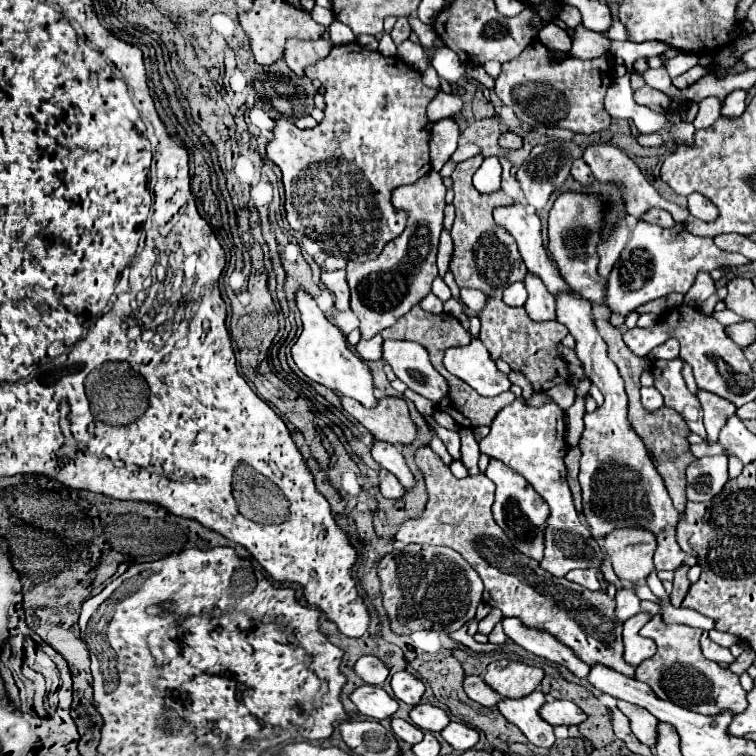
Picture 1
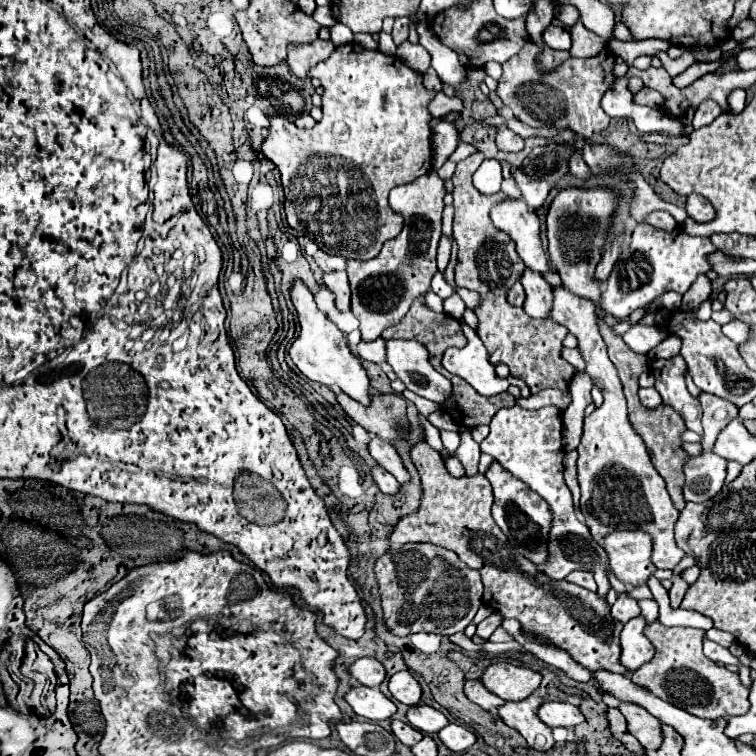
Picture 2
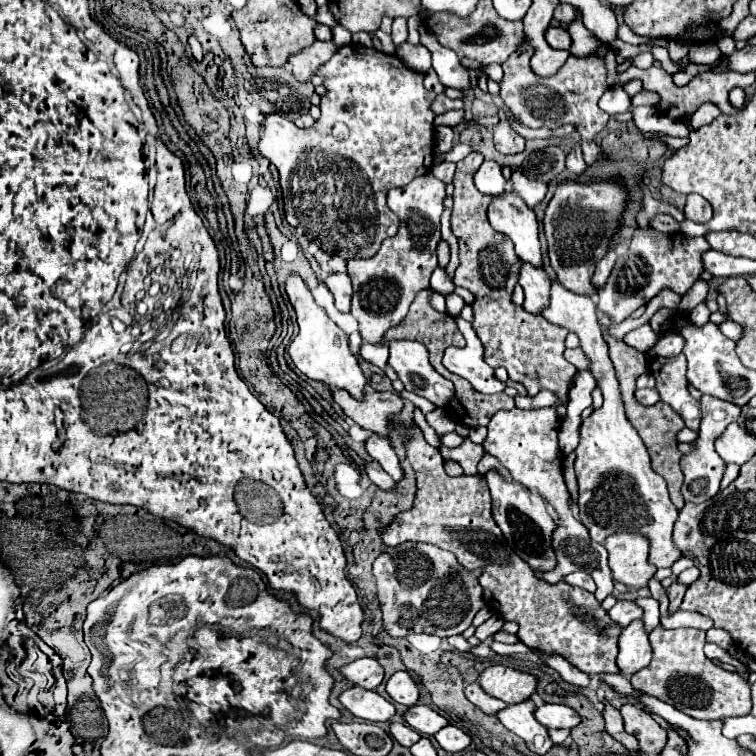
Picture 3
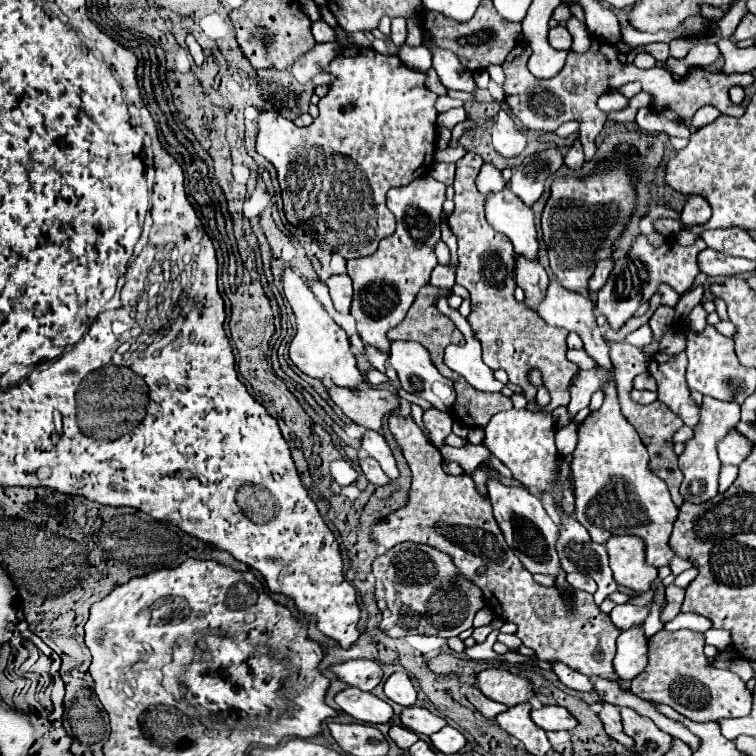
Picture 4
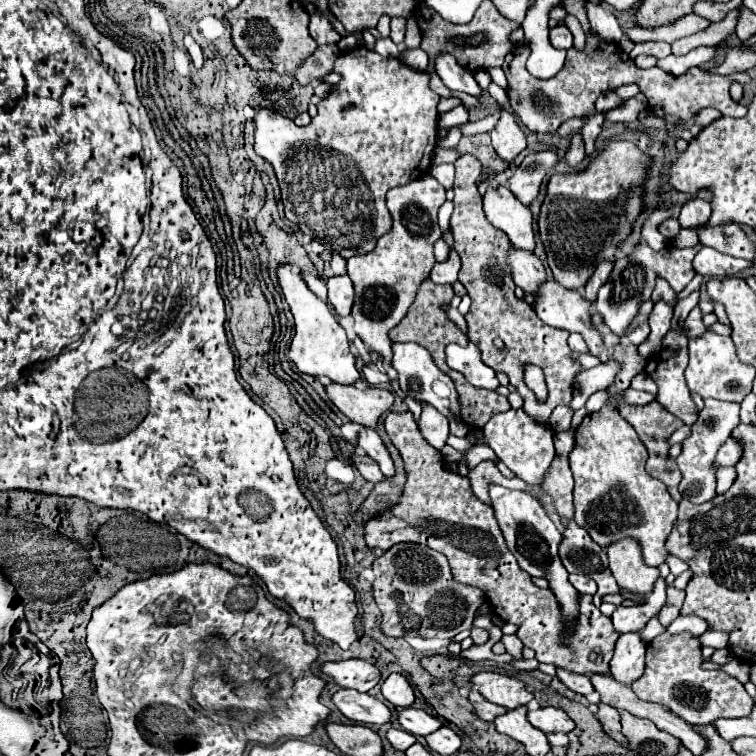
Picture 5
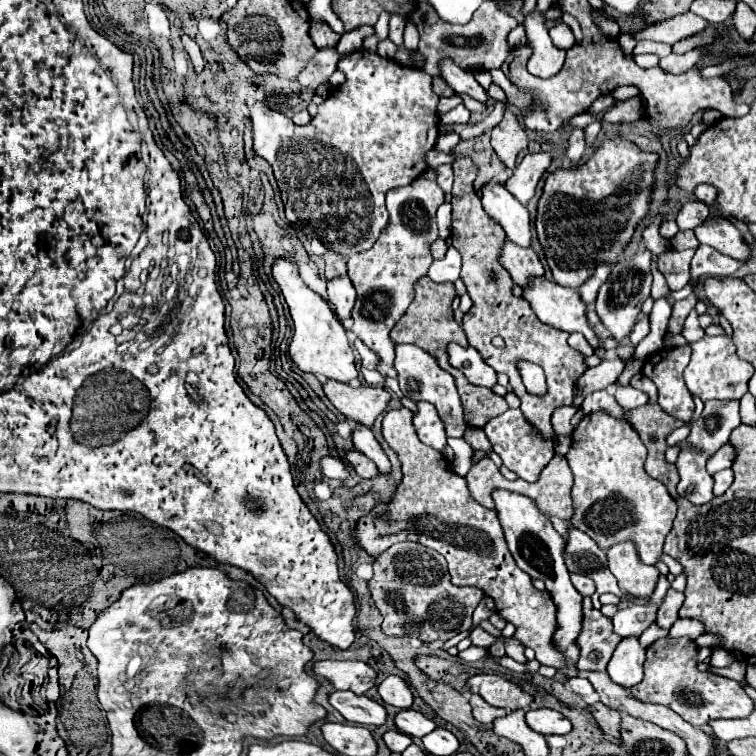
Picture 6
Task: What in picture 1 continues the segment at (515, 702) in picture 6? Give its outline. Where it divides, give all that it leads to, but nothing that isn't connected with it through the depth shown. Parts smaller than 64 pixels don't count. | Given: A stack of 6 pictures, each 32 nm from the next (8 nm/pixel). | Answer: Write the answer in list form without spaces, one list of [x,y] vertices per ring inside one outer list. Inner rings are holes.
[[[496,660],[486,668],[484,680],[504,698],[524,698],[534,692],[544,678],[544,670],[518,660]]]

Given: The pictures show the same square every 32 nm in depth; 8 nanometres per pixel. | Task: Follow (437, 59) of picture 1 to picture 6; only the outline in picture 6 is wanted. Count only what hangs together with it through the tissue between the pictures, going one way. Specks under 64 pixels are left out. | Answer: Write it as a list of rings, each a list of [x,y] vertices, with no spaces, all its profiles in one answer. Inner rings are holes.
[[[446,58],[444,64],[440,64],[440,76],[456,94],[468,94],[480,102],[488,100],[486,90],[476,82],[472,70],[464,70],[464,68],[456,66],[452,62],[452,58]]]

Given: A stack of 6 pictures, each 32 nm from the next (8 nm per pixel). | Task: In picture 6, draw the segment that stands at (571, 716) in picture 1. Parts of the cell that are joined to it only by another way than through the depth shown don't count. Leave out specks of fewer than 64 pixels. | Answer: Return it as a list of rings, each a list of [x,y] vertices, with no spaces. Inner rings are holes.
[[[538,708],[526,712],[526,722],[532,726],[532,730],[540,734],[568,734],[572,730],[572,724],[568,718],[562,716],[562,712],[552,708]]]

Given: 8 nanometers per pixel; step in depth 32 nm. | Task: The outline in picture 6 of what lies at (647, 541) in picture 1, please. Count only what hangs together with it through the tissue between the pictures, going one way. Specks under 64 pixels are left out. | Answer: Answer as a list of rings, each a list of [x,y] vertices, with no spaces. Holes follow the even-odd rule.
[[[620,542],[608,548],[608,566],[618,580],[618,586],[636,598],[648,598],[660,576],[658,568],[646,566],[638,558],[634,542]]]

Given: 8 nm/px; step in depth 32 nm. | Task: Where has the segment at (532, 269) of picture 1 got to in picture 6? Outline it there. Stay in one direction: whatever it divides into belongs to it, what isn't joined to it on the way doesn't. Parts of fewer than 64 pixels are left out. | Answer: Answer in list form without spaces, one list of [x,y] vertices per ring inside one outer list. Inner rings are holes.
[[[488,182],[482,188],[482,206],[486,214],[502,226],[508,240],[530,248],[532,232],[530,232],[530,212],[524,204],[520,204],[502,184]]]

